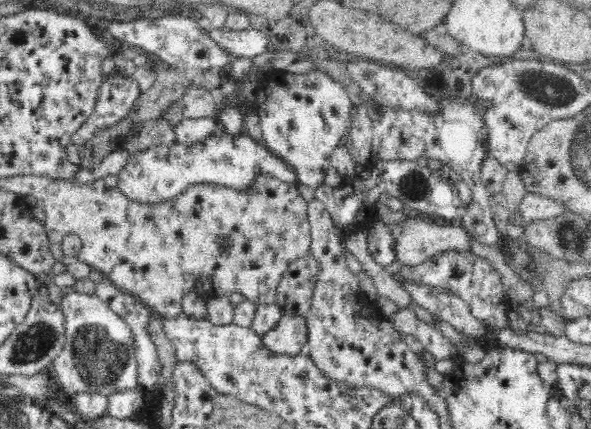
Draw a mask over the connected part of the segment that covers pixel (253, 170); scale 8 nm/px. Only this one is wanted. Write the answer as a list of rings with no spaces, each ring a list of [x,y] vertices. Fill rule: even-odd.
[[[219,130],[216,136],[204,143],[176,143],[172,147],[154,147],[130,155],[117,176],[119,190],[128,199],[142,204],[156,204],[174,199],[188,187],[198,184],[226,187],[244,194],[258,194],[258,179],[262,177],[274,177],[290,183],[297,179],[294,168],[265,144],[244,133],[238,137],[230,137],[223,130]]]

